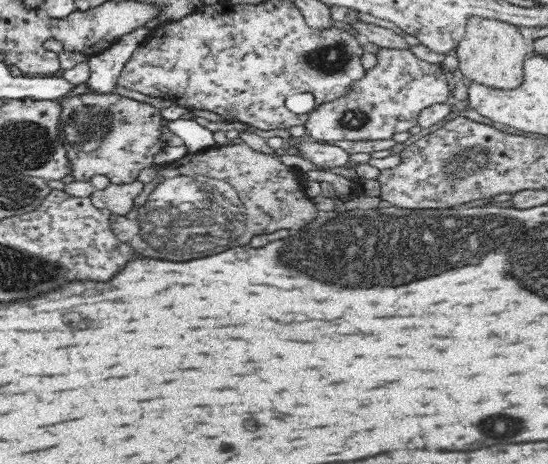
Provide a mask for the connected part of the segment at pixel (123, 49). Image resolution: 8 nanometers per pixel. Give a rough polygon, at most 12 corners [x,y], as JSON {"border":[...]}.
{"border":[[143,26],[91,56],[88,83],[111,92],[121,68],[147,39]]}

